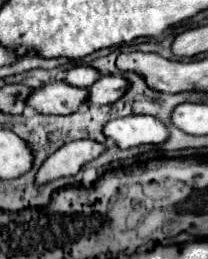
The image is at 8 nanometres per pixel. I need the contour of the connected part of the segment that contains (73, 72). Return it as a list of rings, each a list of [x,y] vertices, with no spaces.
[[[84,65],[70,69],[68,75],[66,75],[66,81],[70,85],[76,85],[76,87],[90,87],[98,79],[100,79],[100,71],[94,69],[94,67],[84,67]]]

